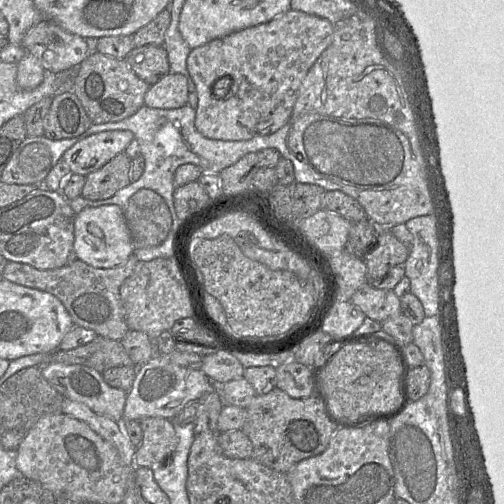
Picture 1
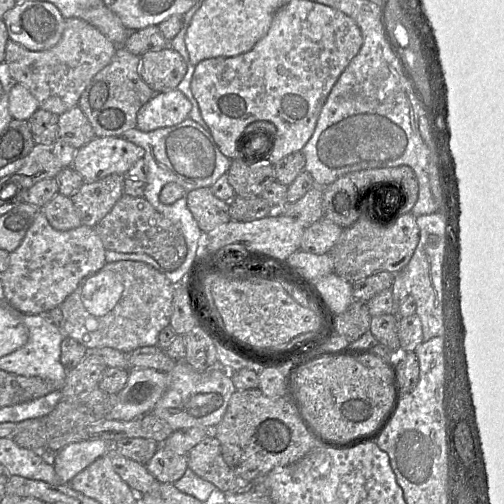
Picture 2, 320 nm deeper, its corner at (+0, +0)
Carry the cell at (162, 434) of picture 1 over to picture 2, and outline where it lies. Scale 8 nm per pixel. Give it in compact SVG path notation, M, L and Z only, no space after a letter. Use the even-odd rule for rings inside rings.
M160 446L146 464L146 468L158 482L173 484L188 468L188 457Z

